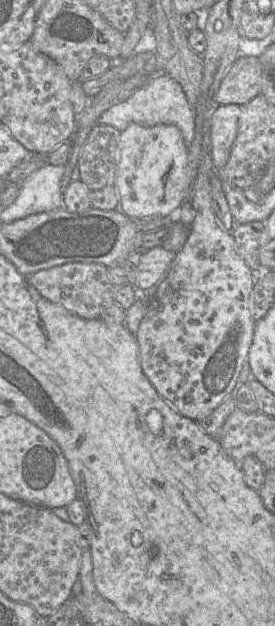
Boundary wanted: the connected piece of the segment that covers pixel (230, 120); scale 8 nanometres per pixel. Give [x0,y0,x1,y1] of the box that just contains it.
[211,105,241,169]

